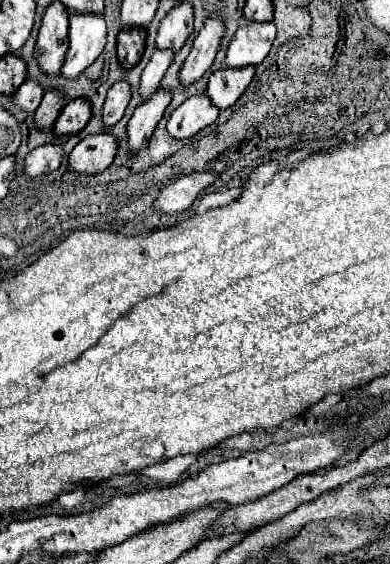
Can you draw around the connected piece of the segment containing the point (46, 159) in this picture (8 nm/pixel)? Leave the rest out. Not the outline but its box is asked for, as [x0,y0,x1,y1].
[23,145,63,179]

